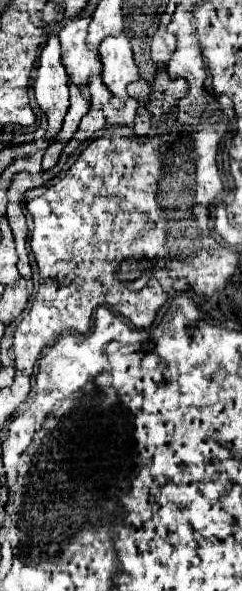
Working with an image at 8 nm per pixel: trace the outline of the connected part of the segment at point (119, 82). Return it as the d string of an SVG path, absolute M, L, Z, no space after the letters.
M125 33L109 35L99 47L103 59L103 83L113 91L117 97L127 97L125 87L139 79L139 71L133 63L131 41Z

